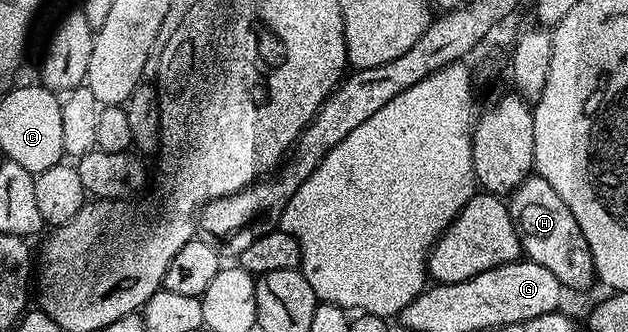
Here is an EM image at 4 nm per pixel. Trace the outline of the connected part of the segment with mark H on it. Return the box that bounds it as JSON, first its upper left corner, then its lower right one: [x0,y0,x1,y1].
[508,175,594,290]

